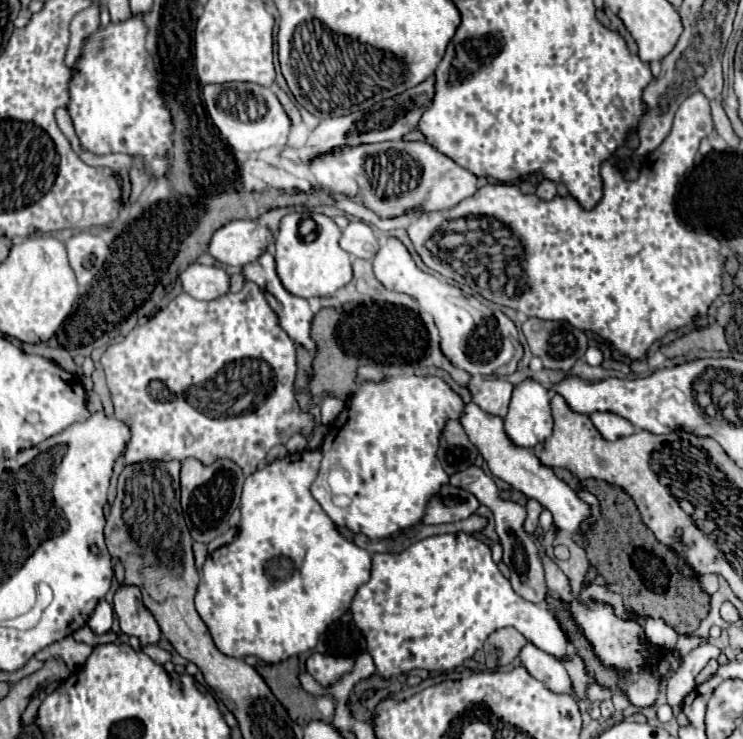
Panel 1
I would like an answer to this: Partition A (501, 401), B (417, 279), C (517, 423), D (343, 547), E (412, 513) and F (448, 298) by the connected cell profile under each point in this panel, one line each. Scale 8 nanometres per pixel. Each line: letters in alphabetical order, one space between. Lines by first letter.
A
B F
C
D
E

